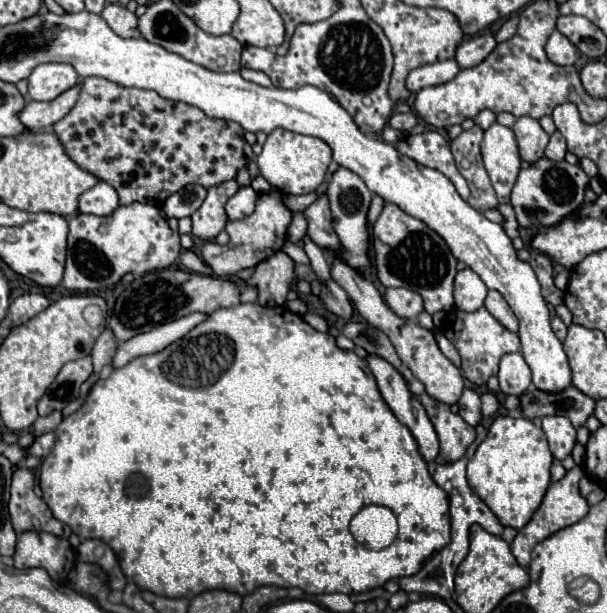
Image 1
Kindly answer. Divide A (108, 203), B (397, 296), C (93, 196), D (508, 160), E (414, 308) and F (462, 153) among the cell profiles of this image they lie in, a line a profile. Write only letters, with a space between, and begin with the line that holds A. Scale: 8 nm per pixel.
A C
B E
D
F

